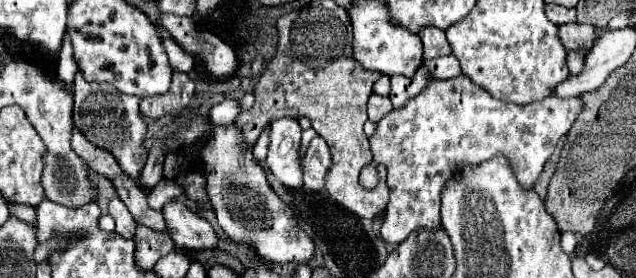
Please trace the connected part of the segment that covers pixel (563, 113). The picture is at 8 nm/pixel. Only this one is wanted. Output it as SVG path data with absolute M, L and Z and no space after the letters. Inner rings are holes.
M457 75L447 81L431 81L427 89L423 89L417 97L409 99L401 109L393 109L387 113L375 127L373 135L369 137L371 151L377 163L383 163L387 167L387 187L391 193L387 213L381 225L381 237L391 243L399 245L411 231L423 229L423 227L437 227L439 207L441 207L441 189L449 175L455 171L459 163L481 163L489 157L501 153L511 161L511 167L527 189L533 189L533 183L537 181L539 173L543 171L545 161L551 157L557 141L567 133L567 129L573 125L573 119L577 119L577 113L581 113L581 99L557 99L557 97L545 97L543 101L535 101L529 105L517 105L517 103L505 103L489 97L489 93L475 85L467 75Z

